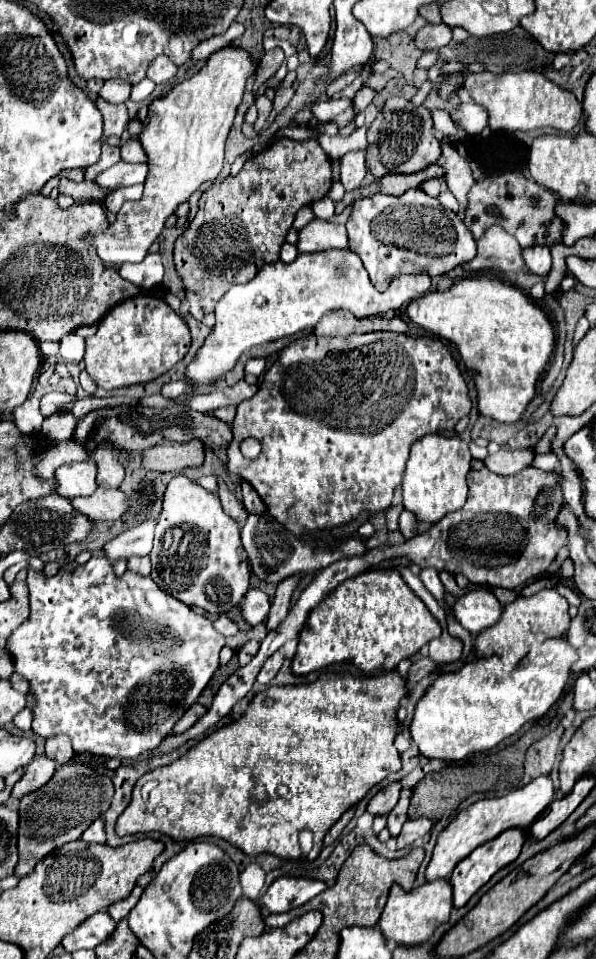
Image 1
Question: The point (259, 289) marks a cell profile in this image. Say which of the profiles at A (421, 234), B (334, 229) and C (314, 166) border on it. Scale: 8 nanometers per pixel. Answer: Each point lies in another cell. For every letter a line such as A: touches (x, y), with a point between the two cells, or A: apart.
A: touches (391, 281)
B: touches (323, 250)
C: touches (244, 283)

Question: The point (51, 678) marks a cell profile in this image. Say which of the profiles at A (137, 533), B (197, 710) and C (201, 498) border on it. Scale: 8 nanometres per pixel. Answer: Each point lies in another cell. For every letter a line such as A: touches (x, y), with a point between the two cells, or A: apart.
A: touches (106, 558)
B: touches (181, 716)
C: touches (168, 592)

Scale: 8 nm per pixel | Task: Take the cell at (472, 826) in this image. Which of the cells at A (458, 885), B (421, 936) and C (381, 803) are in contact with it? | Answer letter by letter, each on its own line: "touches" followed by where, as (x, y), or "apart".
A: touches (484, 844)
B: touches (437, 880)
C: apart

